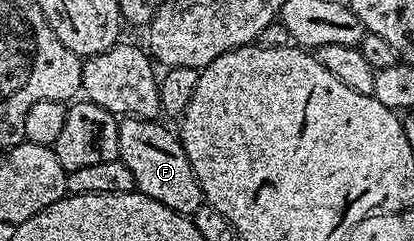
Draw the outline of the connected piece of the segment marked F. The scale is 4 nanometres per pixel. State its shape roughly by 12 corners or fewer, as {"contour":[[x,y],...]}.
{"contour":[[119,119],[119,158],[178,215],[204,206],[174,130]]}

